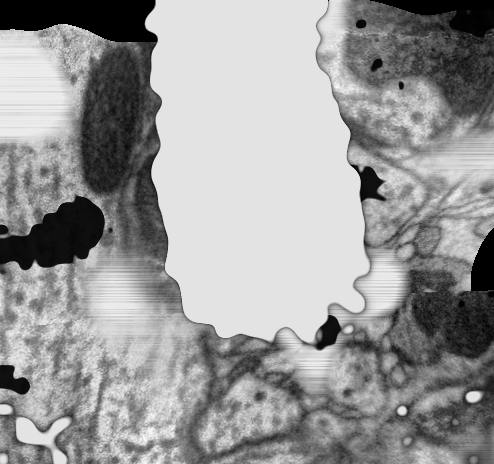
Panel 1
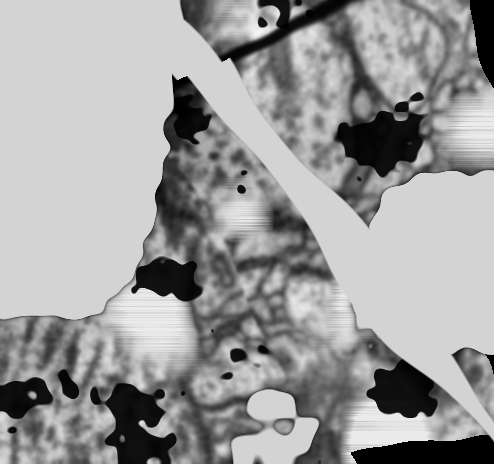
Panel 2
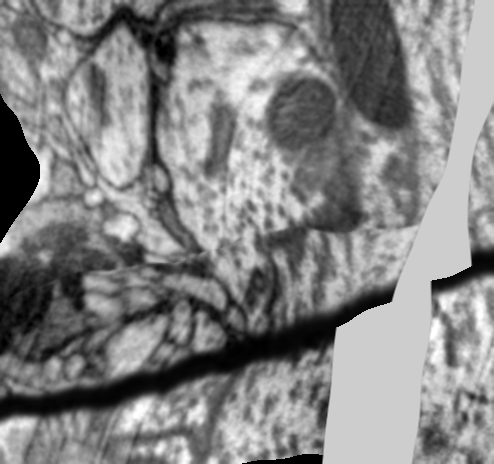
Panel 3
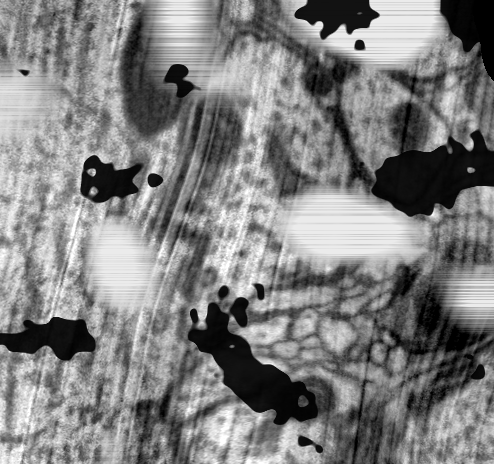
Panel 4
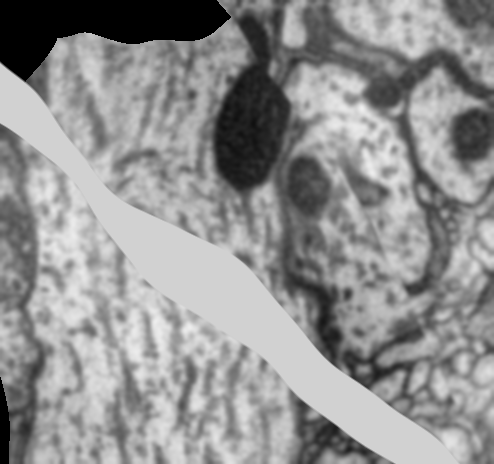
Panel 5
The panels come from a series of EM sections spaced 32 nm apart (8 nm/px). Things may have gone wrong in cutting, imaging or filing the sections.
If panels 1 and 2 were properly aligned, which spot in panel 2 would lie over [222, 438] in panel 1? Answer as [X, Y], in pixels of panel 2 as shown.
[212, 392]

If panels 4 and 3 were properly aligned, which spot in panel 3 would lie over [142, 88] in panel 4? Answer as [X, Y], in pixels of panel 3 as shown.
[389, 86]

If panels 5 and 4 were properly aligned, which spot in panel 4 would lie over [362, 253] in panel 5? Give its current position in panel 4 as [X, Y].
[259, 197]

